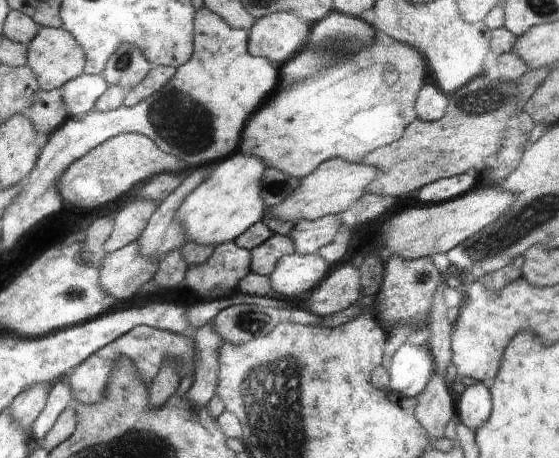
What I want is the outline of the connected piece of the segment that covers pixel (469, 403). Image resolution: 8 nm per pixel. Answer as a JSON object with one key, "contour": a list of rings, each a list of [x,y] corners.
{"contour":[[[475,380],[465,386],[458,400],[456,420],[478,431],[478,426],[491,414],[491,396],[483,381]]]}

